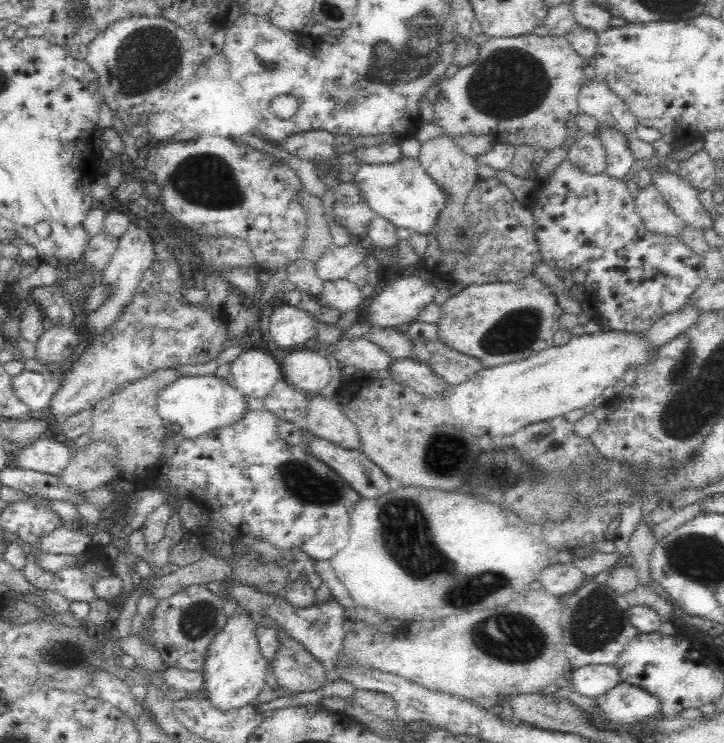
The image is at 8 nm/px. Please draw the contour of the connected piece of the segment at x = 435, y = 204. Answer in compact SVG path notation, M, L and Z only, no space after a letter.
M412 150L393 163L361 163L352 183L359 187L365 204L374 214L390 221L403 235L426 236L445 206L445 194L424 171Z

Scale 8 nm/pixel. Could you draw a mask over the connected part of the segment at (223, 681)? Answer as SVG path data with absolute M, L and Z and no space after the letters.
M237 610L229 611L227 625L210 643L202 673L204 683L199 696L204 704L212 705L224 713L270 700L268 686L271 680L271 664L260 653L254 637L255 617Z

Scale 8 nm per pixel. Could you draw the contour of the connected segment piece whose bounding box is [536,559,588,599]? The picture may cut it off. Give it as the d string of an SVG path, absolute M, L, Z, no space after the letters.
M563 559L541 571L542 582L536 586L544 589L556 598L564 599L572 595L576 589L584 585L588 578L574 566L574 564Z

